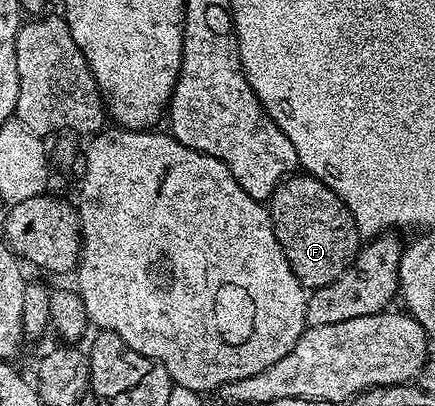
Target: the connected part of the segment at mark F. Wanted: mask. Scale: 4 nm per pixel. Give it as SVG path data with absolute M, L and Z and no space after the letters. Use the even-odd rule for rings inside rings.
M297 172L283 179L273 195L267 199L267 209L273 220L275 236L287 256L287 264L291 264L291 272L295 272L306 291L312 292L331 284L339 276L343 276L345 269L357 259L357 251L361 249L363 239L357 231L355 220L341 197L331 192L331 188L327 188L327 184L319 179L304 172Z

